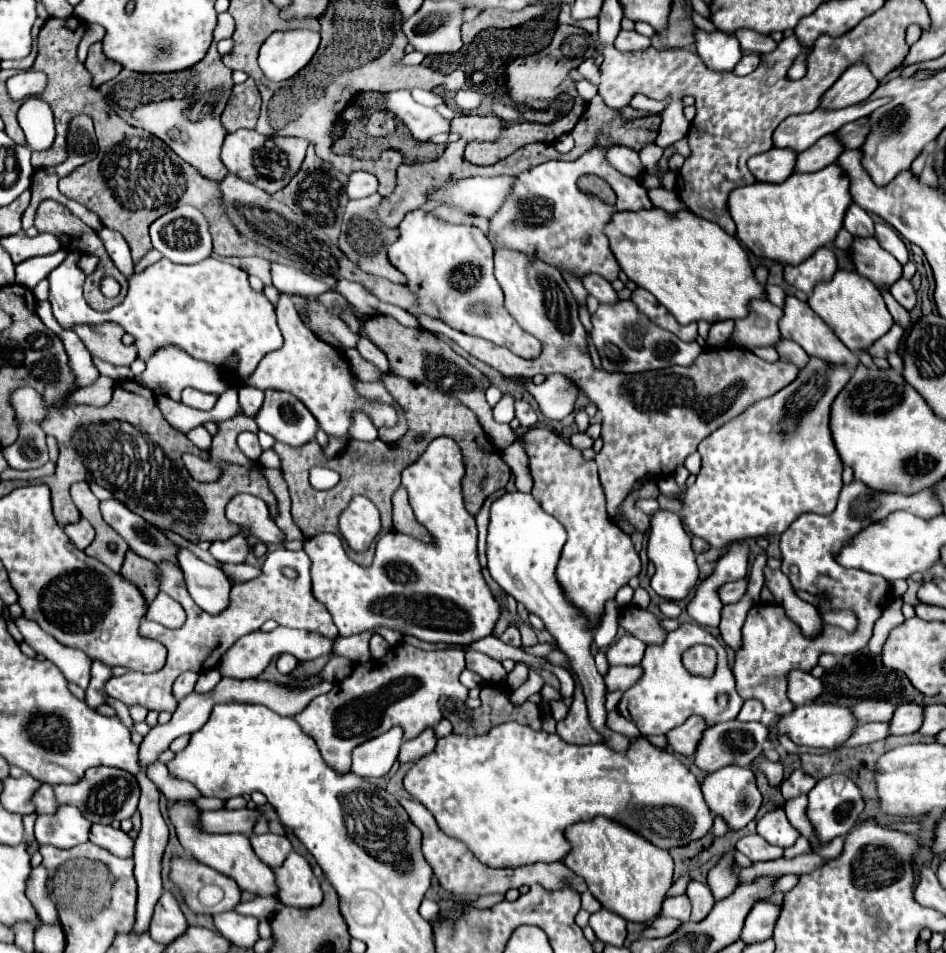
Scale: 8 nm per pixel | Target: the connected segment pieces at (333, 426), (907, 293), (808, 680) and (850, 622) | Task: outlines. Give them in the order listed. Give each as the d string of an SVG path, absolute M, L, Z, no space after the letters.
M280 293L280 299L276 303L276 315L278 315L278 325L284 335L284 345L278 351L268 353L258 369L252 373L246 385L258 387L258 389L278 389L278 391L288 391L296 395L318 419L320 427L328 437L336 439L350 439L350 425L352 425L352 415L356 411L362 411L370 417L376 429L380 427L394 427L398 423L398 413L394 405L386 405L380 401L370 401L354 389L352 383L352 371L350 371L350 361L346 359L346 353L342 349L336 349L324 341L320 341L296 313L294 303L286 293Z
M900 277L900 279L890 287L890 293L894 295L894 299L896 299L904 309L908 309L908 311L914 309L914 305L916 305L916 291L914 291L914 287L912 287L912 283L910 283L908 279Z
M790 671L788 675L788 697L794 705L814 701L822 693L822 681L804 671Z
M828 613L826 617L824 617L828 623L832 623L832 625L838 625L838 627L842 627L842 629L856 629L856 617L852 615L852 613Z

